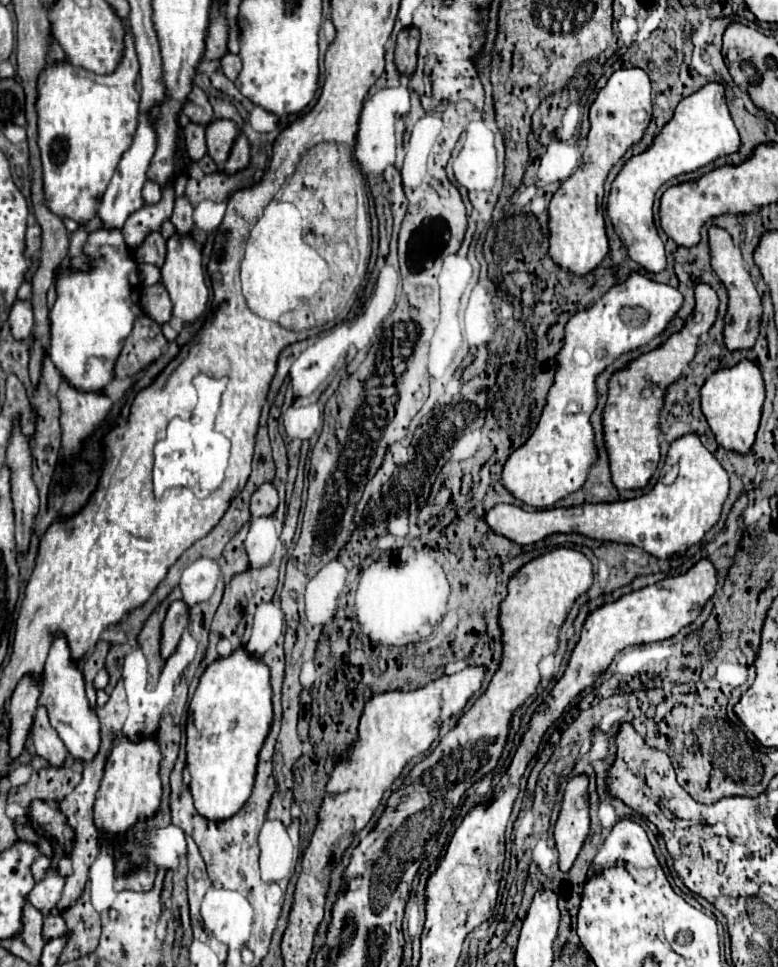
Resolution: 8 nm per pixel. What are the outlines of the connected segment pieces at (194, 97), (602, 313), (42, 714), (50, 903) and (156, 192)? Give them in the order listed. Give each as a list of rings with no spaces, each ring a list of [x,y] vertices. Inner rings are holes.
[[[196,85],[188,93],[188,99],[186,99],[184,107],[182,107],[182,113],[188,115],[190,121],[200,123],[200,125],[208,125],[214,119],[214,113],[212,113],[212,107],[210,107],[210,103],[206,99],[206,93]]]
[[[640,273],[612,285],[592,307],[574,313],[564,327],[564,345],[556,353],[556,371],[546,405],[532,435],[516,447],[500,473],[500,483],[516,499],[530,507],[550,507],[572,491],[578,491],[596,461],[590,415],[596,407],[596,375],[616,357],[646,345],[666,329],[682,305],[678,289],[656,283]]]
[[[42,705],[36,709],[34,727],[32,727],[32,735],[30,737],[32,737],[32,743],[34,743],[36,753],[40,757],[44,757],[54,767],[62,767],[62,763],[66,761],[68,751],[66,751],[62,739],[58,737],[58,731],[50,725],[48,711]]]
[[[48,869],[44,879],[38,881],[34,885],[34,889],[28,895],[28,901],[40,911],[40,913],[48,913],[58,901],[60,901],[60,893],[64,887],[64,877],[58,873],[58,869]]]
[[[146,185],[142,189],[142,199],[144,199],[144,205],[154,205],[160,201],[160,187],[158,185]]]

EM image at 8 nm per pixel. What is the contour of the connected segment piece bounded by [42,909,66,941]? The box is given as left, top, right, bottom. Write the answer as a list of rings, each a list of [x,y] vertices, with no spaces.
[[[50,911],[50,917],[48,917],[48,921],[50,921],[50,927],[46,927],[44,929],[44,939],[46,941],[50,941],[50,939],[58,939],[58,937],[62,937],[62,933],[66,931],[66,925],[64,925],[64,919],[62,919],[62,915],[60,915],[60,911]]]

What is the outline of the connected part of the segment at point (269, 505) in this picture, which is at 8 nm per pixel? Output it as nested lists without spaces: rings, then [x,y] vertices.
[[[264,483],[260,485],[252,499],[250,499],[250,511],[254,517],[262,517],[262,515],[272,515],[278,507],[278,491],[272,483]]]

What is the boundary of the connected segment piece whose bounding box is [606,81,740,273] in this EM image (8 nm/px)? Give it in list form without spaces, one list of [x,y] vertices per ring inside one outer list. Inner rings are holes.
[[[712,81],[692,95],[684,97],[676,107],[674,117],[654,137],[652,145],[646,151],[632,155],[624,163],[624,167],[612,181],[606,209],[614,231],[618,233],[622,245],[628,249],[628,255],[638,265],[642,265],[650,273],[658,273],[666,267],[664,243],[656,233],[652,217],[654,193],[660,189],[660,185],[680,173],[696,171],[720,155],[730,155],[738,151],[738,147],[740,137],[726,107],[724,87]]]

